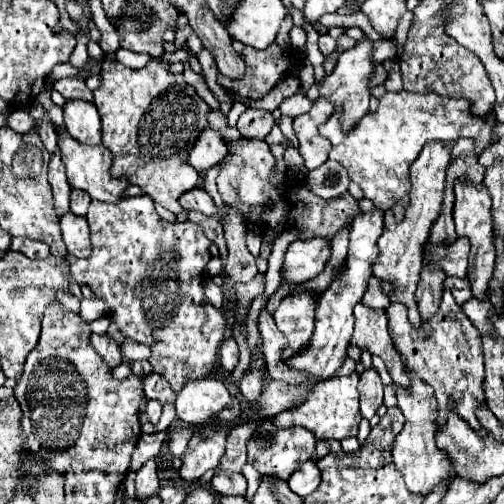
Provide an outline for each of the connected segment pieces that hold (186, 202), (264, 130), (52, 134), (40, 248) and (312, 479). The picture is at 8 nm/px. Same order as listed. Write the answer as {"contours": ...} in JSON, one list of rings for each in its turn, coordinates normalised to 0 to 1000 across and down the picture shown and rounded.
{"contours":[[[[383,373],[355,393],[355,403],[371,419],[391,419],[407,429],[427,429],[427,401],[403,373]]],[[[490,214],[478,226],[478,234],[470,238],[470,258],[478,262],[478,270],[522,278],[538,262],[542,246],[546,246],[546,238],[542,238],[542,230],[530,218]]],[[[97,238],[77,242],[77,270],[81,270],[81,282],[89,286],[89,294],[97,302],[109,302],[109,294],[113,294],[113,258],[109,258],[105,242],[97,242]]],[[[26,472],[18,496],[34,496],[34,500],[50,504],[54,512],[73,512],[73,516],[85,516],[97,508],[89,480],[69,480],[58,472]]],[[[609,913],[605,921],[593,925],[593,933],[585,933],[577,940],[569,960],[585,980],[605,988],[605,984],[621,980],[621,972],[629,972],[629,964],[637,960],[637,937],[621,913]]]]}

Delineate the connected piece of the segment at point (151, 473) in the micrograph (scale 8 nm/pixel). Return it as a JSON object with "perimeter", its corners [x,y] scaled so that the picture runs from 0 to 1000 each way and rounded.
{"perimeter":[[[300,909],[300,913],[292,913],[292,917],[272,933],[268,964],[272,964],[272,988],[308,984],[308,976],[315,972],[312,921],[308,921],[308,913],[304,913],[304,909]]]}

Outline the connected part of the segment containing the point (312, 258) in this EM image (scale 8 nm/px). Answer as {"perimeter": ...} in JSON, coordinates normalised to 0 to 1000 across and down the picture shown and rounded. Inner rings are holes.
{"perimeter":[[[645,472],[585,476],[573,484],[565,500],[558,552],[585,563],[609,560],[625,552],[633,540],[641,540],[641,528],[653,516],[653,508],[657,508],[657,488]]]}

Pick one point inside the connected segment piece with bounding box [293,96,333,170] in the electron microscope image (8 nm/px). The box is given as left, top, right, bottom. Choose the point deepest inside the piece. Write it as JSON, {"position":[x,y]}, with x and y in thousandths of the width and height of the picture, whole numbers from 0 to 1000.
{"position":[623,294]}

